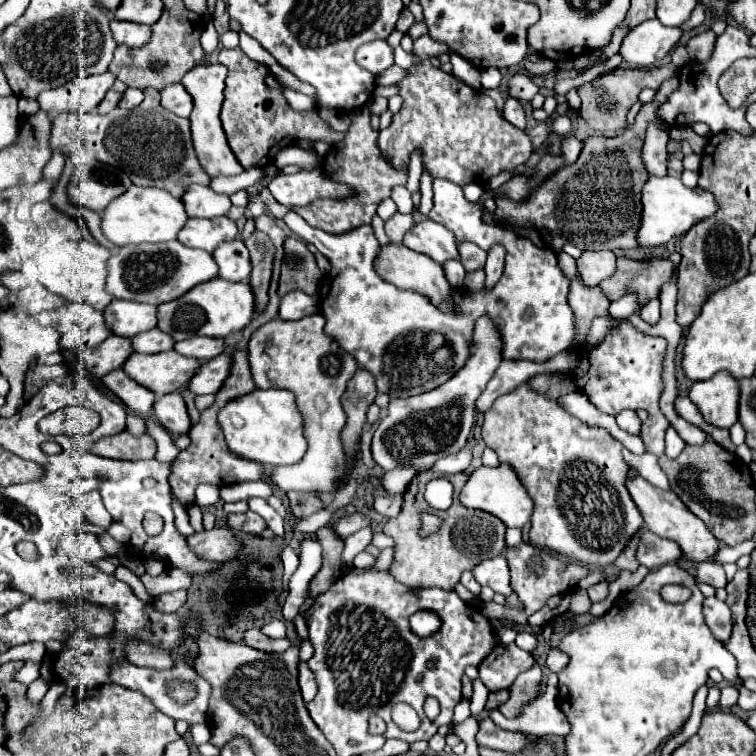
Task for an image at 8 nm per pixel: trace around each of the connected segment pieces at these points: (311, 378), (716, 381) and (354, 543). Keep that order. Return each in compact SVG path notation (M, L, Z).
M321 314L295 322L275 318L257 328L249 338L249 364L257 388L285 388L295 392L299 410L307 414L309 450L299 466L289 466L293 468L293 480L289 470L275 468L269 482L281 492L311 492L321 498L335 494L337 482L345 478L347 454L343 450L341 430L345 428L347 416L341 406L341 396L359 368L357 360L323 332L323 326L325 318Z
M721 370L713 378L695 382L689 392L703 418L719 428L731 428L739 420L739 382Z
M361 528L359 532L351 534L347 540L345 540L345 548L343 548L343 554L341 554L341 564L343 564L343 570L351 570L353 566L353 558L365 550L365 546L371 542L371 528Z

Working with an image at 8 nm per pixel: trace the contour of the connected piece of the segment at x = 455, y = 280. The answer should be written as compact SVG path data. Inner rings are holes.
M447 260L443 262L443 272L445 272L445 278L451 286L455 288L461 288L463 286L463 278L465 278L465 268L459 260Z

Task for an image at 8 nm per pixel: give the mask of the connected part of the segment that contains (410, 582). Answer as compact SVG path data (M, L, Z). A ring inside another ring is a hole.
M419 472L407 486L405 494L403 494L403 510L397 518L391 518L385 526L383 532L387 536L391 536L395 540L395 554L393 554L393 562L389 566L389 574L401 582L403 586L417 586L417 588L441 588L441 590L453 590L455 584L459 582L461 574L465 570L473 570L473 566L477 566L479 562L499 556L505 552L505 530L507 526L495 518L489 512L483 510L473 510L473 508L465 508L459 502L459 492L463 488L463 484L467 482L469 474L461 472L461 474L447 474L447 480L455 486L453 492L453 504L447 510L433 510L425 498L423 498L423 488L429 480L439 478L441 474L437 472ZM423 512L435 512L435 516L439 516L443 520L441 528L429 536L421 536L421 514Z

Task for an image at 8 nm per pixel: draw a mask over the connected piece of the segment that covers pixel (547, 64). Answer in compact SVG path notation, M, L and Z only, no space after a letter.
M543 58L543 60L537 62L537 64L525 60L525 70L527 70L529 74L549 74L549 72L555 70L555 64L553 64L552 60L547 60L547 58Z

